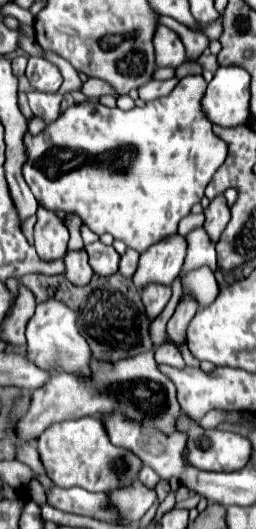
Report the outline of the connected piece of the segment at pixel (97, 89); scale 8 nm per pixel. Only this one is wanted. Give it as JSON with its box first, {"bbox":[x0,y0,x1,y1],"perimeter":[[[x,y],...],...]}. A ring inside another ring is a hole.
{"bbox":[84,78,118,98],"perimeter":[[[90,78],[90,80],[86,80],[86,84],[84,84],[84,94],[86,94],[86,96],[92,96],[92,98],[100,98],[102,94],[118,96],[118,94],[114,92],[114,88],[112,88],[110,84],[106,84],[104,80],[100,80],[100,78]]]}

